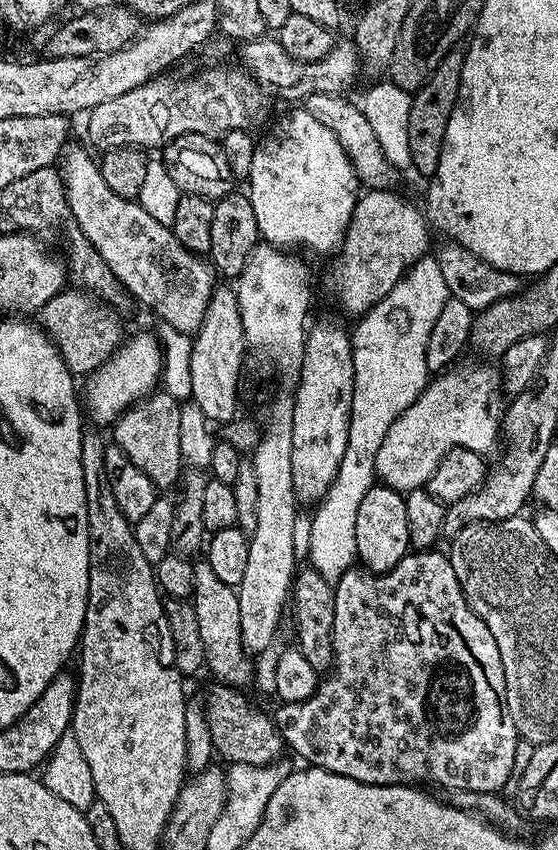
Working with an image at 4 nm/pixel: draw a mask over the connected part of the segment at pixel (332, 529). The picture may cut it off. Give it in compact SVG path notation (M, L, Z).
M425 258L413 264L394 290L386 294L368 312L359 317L356 329L351 329L352 361L354 362L354 394L352 395L352 413L348 419L348 437L346 438L346 454L342 454L342 466L338 466L338 474L328 490L327 499L341 504L344 508L320 508L311 513L312 529L310 530L310 548L307 559L311 567L326 578L326 582L336 585L357 563L356 543L354 542L354 521L358 518L358 502L374 487L376 475L376 459L378 449L382 447L382 438L386 438L386 430L394 426L394 422L424 392L430 383L430 373L426 366L426 346L430 342L430 330L434 330L434 322L438 322L438 314L442 314L442 306L450 299L446 286L446 278L442 278L442 270L435 259Z

